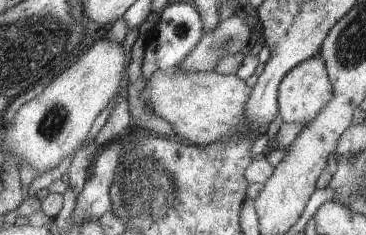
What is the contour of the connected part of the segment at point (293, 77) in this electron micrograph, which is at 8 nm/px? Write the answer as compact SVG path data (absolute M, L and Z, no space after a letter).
M320 56L309 58L290 70L281 82L279 89L281 118L286 123L300 122L306 127L318 118L332 98L334 98L334 85L330 80L325 61Z

